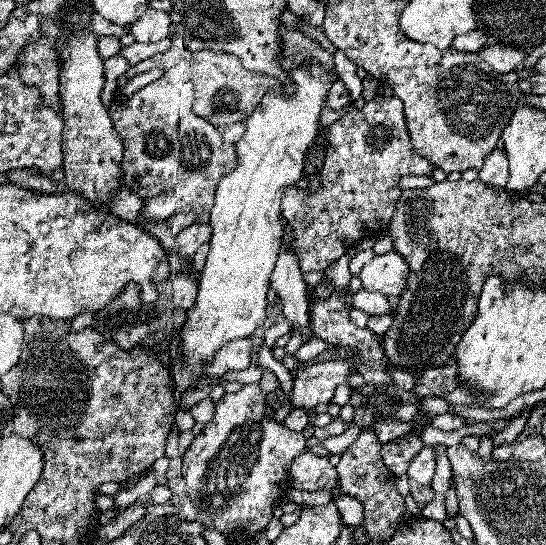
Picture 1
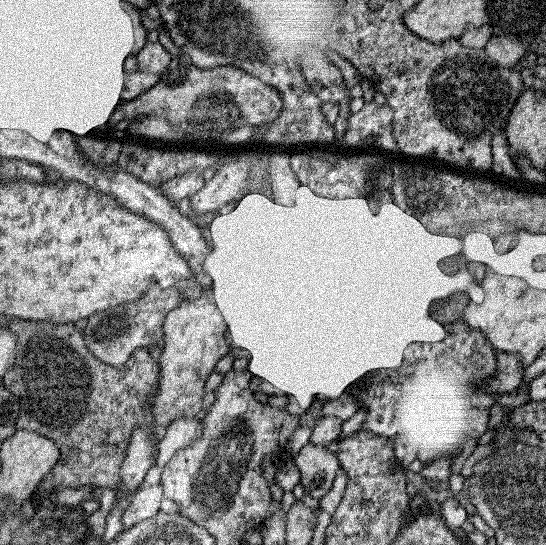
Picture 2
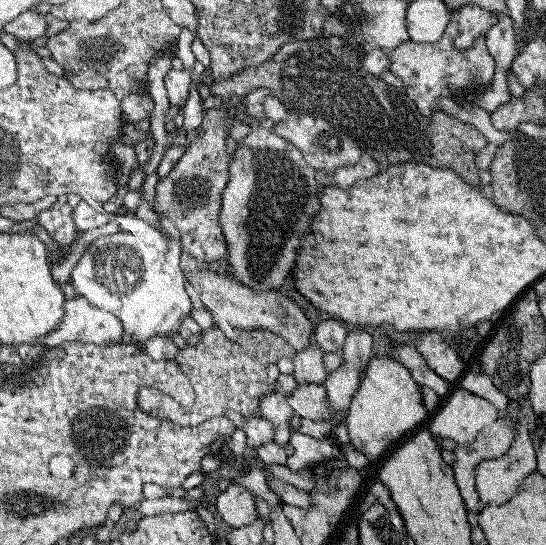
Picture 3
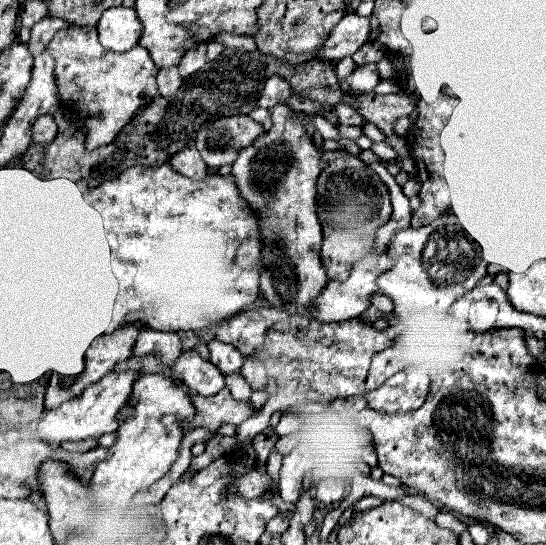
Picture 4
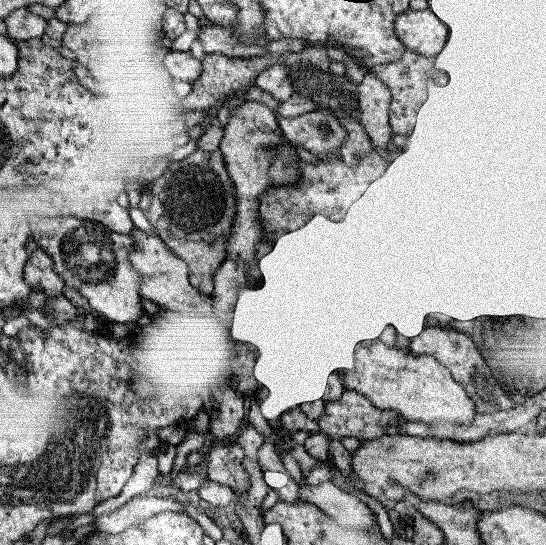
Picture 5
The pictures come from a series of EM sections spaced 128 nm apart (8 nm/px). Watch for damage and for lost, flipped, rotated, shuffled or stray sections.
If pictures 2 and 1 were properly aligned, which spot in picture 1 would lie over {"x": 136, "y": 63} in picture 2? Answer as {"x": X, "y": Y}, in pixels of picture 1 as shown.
{"x": 139, "y": 32}

